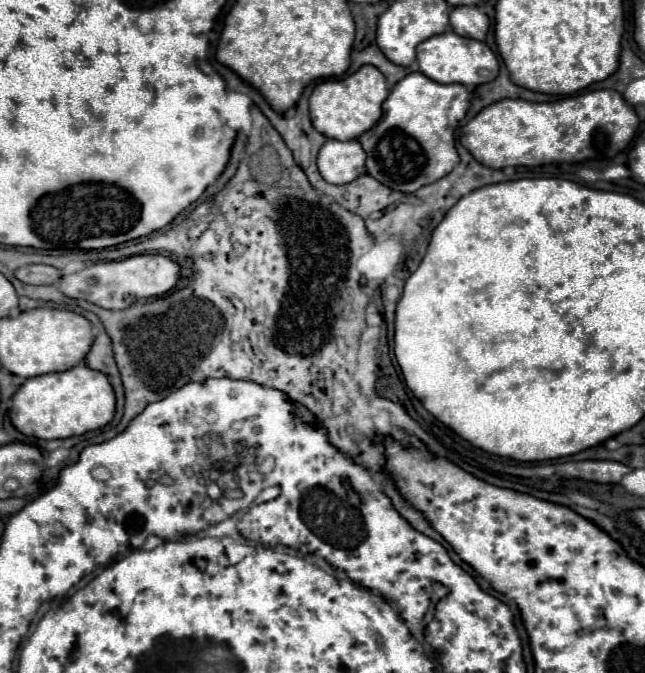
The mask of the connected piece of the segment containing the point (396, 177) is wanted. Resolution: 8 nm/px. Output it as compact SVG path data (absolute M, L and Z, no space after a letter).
M421 72L407 74L395 84L391 94L383 102L381 120L371 130L359 136L359 142L367 152L367 174L399 192L415 192L425 184L437 182L459 164L459 154L455 150L455 128L459 120L465 118L467 108L469 90L463 84L439 84Z

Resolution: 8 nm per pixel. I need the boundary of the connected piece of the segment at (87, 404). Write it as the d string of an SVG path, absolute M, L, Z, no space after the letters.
M77 364L65 372L27 378L13 394L11 424L25 436L55 440L103 428L115 414L115 394L105 374Z

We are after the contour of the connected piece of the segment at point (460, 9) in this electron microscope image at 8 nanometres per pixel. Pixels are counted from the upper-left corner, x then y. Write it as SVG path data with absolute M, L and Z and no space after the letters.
M457 6L453 8L449 20L451 28L457 34L463 34L465 38L485 40L485 34L489 30L489 18L477 6Z

